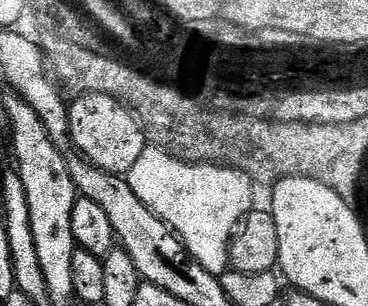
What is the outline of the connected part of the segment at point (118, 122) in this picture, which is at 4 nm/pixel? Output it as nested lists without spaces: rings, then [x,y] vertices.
[[[89,92],[69,104],[68,143],[74,144],[82,152],[78,153],[99,170],[128,177],[131,166],[139,162],[139,154],[147,147],[144,134],[137,116],[115,97]]]

